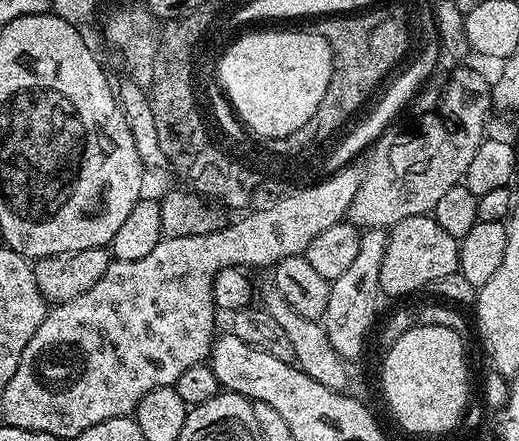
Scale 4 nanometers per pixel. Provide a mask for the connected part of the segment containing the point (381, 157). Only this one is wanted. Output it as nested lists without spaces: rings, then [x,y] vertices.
[[[456,65],[441,87],[425,90],[419,96],[420,108],[409,119],[392,123],[372,144],[372,156],[368,164],[363,164],[358,193],[350,201],[347,222],[361,229],[391,229],[408,217],[431,213],[439,199],[463,180],[470,160],[478,153],[478,145],[486,137],[484,122],[493,105],[490,79],[472,67],[460,66],[464,65]]]

